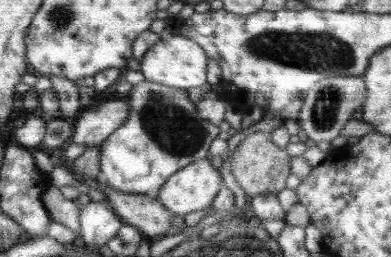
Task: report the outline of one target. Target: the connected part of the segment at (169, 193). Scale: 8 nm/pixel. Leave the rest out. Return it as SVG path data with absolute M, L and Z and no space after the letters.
M203 158L169 177L155 196L171 214L185 216L212 205L222 186L221 172Z

